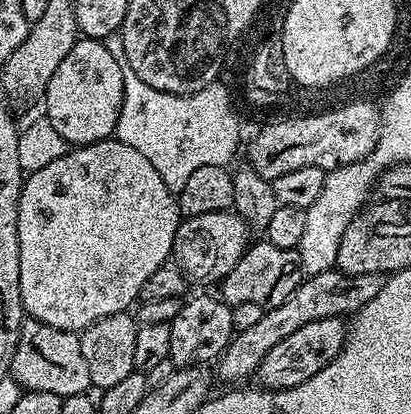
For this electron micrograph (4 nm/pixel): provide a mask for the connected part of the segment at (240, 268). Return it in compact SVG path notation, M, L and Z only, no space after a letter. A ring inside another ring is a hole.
M266 239L249 244L247 251L230 267L230 271L218 282L218 296L227 305L238 303L254 303L257 307L273 309L278 303L286 300L286 295L300 286L306 274L303 269L302 259L299 258L298 249L287 249L286 247L274 247Z

